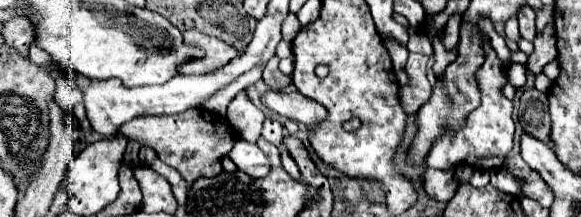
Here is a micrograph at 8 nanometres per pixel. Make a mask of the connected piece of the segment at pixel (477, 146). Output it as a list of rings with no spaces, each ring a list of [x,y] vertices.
[[[483,43],[483,53],[485,53],[485,63],[475,73],[481,91],[481,105],[475,111],[471,111],[471,115],[467,115],[461,127],[445,127],[443,135],[435,139],[435,145],[431,145],[431,151],[427,155],[427,165],[431,165],[433,169],[443,169],[443,171],[451,169],[453,165],[467,163],[467,157],[473,157],[473,167],[487,171],[499,169],[503,167],[507,153],[513,149],[513,131],[515,131],[511,117],[513,103],[501,93],[507,83],[507,77],[503,73],[503,63],[497,57],[491,43]]]

